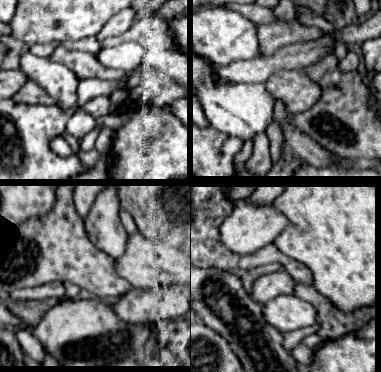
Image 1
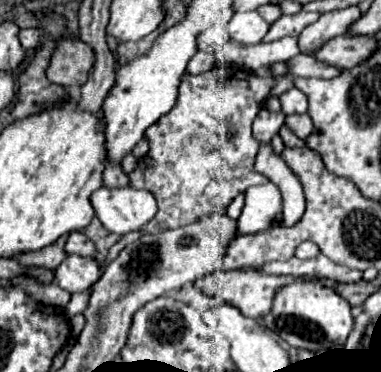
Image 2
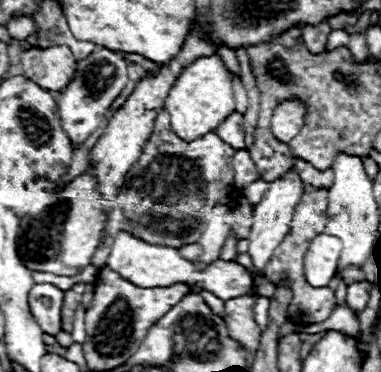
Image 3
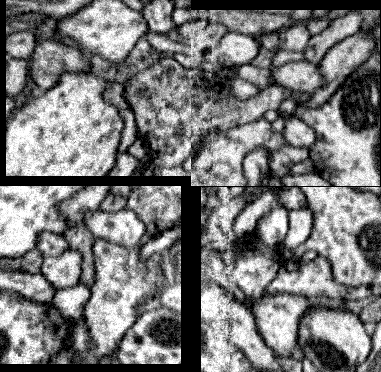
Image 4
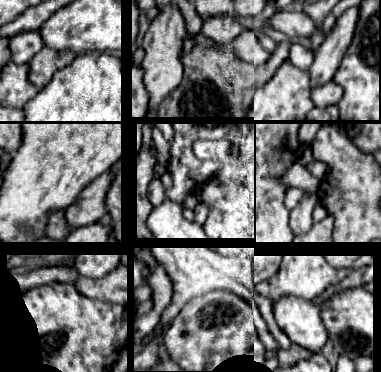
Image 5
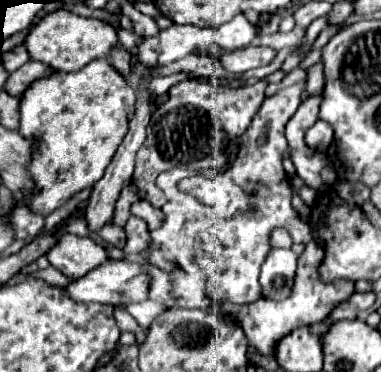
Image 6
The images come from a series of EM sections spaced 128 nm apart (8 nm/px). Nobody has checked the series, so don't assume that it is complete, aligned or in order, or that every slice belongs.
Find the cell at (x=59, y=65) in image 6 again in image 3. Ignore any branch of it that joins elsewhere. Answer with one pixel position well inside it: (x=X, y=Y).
(x=352, y=215)

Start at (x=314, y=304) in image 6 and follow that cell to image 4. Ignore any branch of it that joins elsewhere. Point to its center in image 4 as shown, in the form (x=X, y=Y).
(x=308, y=280)

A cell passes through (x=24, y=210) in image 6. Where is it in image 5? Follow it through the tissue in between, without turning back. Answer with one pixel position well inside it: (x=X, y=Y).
(x=56, y=229)

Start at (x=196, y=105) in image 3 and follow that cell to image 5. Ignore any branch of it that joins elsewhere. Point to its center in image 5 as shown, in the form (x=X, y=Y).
(x=196, y=270)

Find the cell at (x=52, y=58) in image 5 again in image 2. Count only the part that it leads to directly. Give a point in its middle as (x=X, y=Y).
(x=70, y=61)

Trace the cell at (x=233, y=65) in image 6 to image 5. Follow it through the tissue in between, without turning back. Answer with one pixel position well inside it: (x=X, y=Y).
(x=293, y=24)

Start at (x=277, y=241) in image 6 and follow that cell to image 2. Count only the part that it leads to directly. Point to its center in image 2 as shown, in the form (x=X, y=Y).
(x=263, y=209)

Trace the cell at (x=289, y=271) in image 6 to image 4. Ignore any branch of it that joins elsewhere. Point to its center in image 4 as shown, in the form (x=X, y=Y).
(x=301, y=221)

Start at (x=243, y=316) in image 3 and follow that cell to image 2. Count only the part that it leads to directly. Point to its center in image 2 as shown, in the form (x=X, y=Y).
(x=302, y=127)

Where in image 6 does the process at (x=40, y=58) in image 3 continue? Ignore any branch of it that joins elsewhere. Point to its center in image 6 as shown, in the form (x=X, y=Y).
(x=76, y=256)

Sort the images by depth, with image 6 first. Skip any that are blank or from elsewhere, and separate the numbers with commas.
6, 5, 4, 2, 1, 3

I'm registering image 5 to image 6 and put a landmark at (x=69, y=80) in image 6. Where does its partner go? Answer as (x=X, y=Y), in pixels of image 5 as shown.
(x=77, y=65)

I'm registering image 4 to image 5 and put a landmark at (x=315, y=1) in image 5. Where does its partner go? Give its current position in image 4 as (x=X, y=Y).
(x=299, y=46)

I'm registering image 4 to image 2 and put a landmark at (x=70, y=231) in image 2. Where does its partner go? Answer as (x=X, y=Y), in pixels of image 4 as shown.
(x=55, y=243)

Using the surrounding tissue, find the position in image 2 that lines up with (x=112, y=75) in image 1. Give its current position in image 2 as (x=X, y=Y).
(x=255, y=48)

